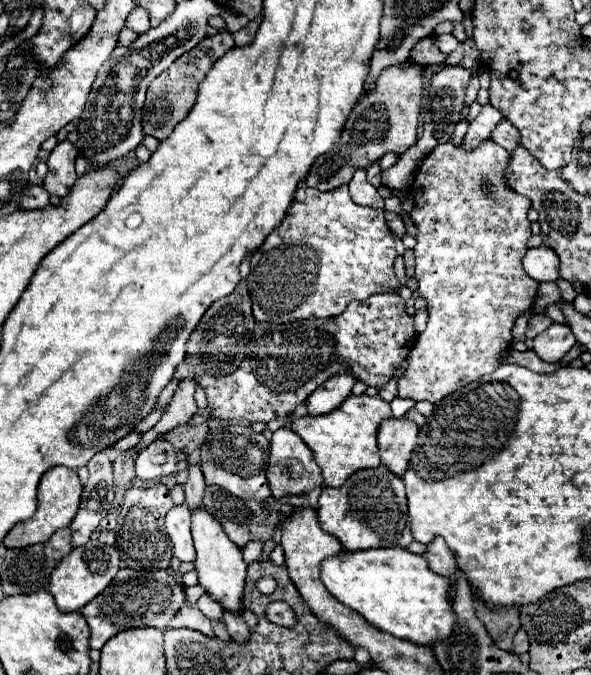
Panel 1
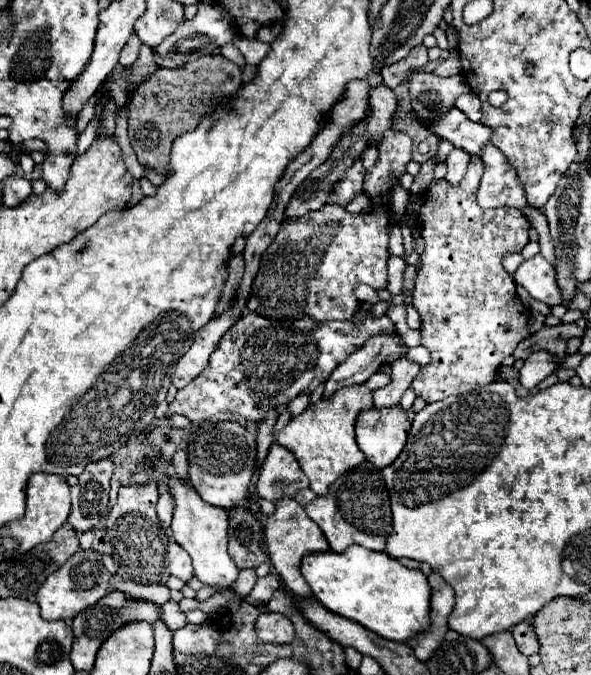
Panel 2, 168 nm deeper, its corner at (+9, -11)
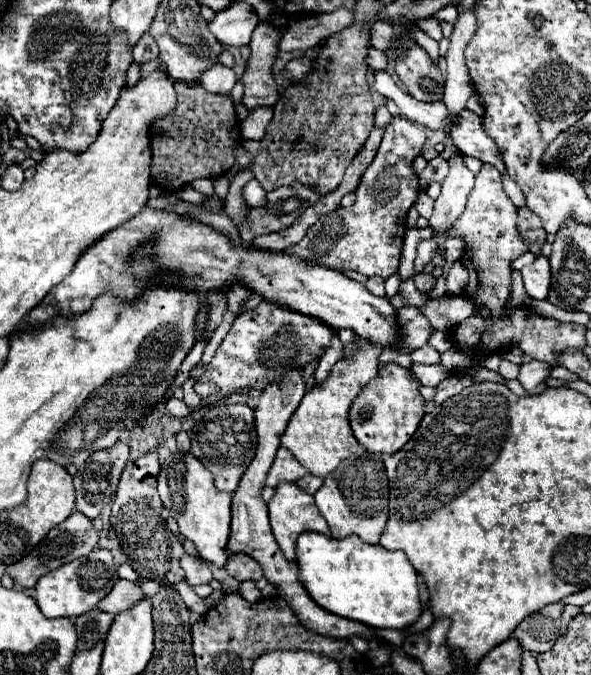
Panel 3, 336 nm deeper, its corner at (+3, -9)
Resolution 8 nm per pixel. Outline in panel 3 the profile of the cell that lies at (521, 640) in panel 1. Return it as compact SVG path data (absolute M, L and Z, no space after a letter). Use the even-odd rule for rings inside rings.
M559 603L545 605L541 611L525 617L513 631L513 637L521 643L523 649L531 653L549 651L553 649L553 643L561 633L559 631L561 613L563 613L563 607Z

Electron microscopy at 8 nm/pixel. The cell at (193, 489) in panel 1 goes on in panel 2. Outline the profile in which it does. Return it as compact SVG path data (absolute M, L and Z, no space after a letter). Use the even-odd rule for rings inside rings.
M177 451L175 455L173 455L173 469L175 469L175 473L179 475L179 477L183 477L183 479L187 479L187 469L189 469L189 463L187 463L187 455L185 455L185 451Z

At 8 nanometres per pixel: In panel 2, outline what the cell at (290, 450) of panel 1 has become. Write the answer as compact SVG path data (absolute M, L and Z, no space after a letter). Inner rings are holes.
M273 443L269 455L259 471L257 495L277 503L283 495L293 497L299 489L307 489L309 479L301 471L297 459L285 447Z

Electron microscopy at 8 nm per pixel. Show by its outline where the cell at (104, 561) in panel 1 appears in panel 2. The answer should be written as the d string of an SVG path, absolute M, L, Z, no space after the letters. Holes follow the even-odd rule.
M89 549L89 551L77 551L71 555L61 569L51 573L45 583L37 591L37 603L41 607L41 617L47 621L71 621L79 611L83 611L89 605L95 605L99 599L103 599L111 591L109 583L111 575L103 565L101 553Z

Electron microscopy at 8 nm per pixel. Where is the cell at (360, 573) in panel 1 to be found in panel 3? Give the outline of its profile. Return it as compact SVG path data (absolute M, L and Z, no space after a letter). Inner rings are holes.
M307 531L297 541L299 579L309 595L327 611L361 621L375 629L405 629L421 617L421 601L413 565L401 551L367 545L359 537L329 539Z

